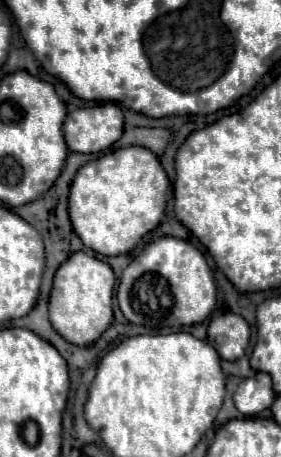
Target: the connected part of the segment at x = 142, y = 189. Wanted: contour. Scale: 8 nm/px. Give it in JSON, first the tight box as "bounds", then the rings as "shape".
{"bounds":[69,146,169,256],"shape":[[[127,146],[83,164],[71,184],[69,218],[87,248],[103,256],[127,254],[163,218],[169,178],[157,156],[143,146]]]}

